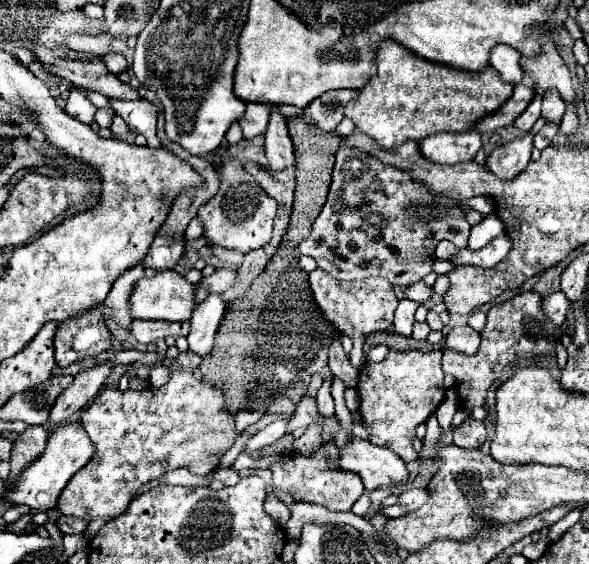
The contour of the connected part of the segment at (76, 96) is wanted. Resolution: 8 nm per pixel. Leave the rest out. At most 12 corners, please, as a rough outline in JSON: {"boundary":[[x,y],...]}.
{"boundary":[[72,88],[64,108],[72,118],[92,124],[96,106]]}

